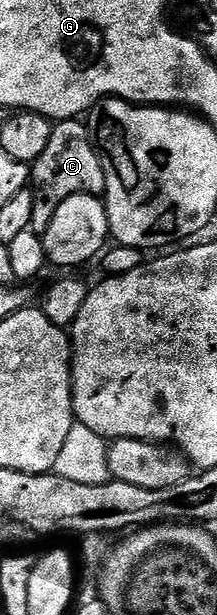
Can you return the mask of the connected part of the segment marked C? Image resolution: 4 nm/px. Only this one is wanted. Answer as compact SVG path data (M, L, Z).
M66 118L58 121L51 132L51 140L47 140L47 148L31 164L31 189L33 192L33 225L31 229L44 235L49 226L51 216L63 200L76 194L105 193L105 173L101 157L93 147L89 136L89 127L84 121Z

